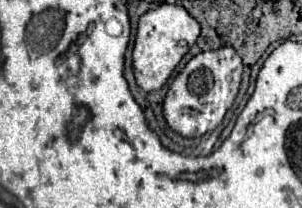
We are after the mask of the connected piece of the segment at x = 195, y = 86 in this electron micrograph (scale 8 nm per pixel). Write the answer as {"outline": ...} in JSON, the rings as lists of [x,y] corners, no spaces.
{"outline":[[[231,46],[213,52],[199,52],[197,56],[193,56],[175,76],[163,100],[163,118],[167,126],[185,138],[203,136],[205,132],[217,128],[239,92],[241,76],[243,62]]]}

